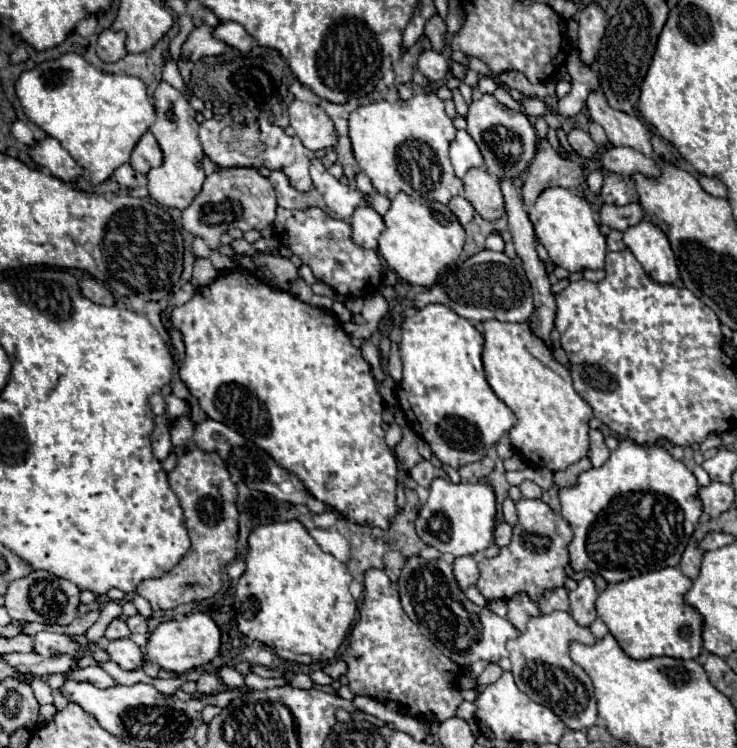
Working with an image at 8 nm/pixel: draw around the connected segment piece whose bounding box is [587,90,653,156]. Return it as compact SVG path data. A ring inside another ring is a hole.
M595 90L587 98L587 110L593 122L601 124L607 132L607 138L613 146L629 146L645 156L653 154L651 140L647 128L639 122L637 116L629 116L625 112L613 110L607 104L607 98L603 92Z

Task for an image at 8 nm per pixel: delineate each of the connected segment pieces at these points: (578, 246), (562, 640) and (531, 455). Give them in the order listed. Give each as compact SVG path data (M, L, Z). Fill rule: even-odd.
M547 188L541 192L541 196L537 198L537 202L529 208L529 218L535 224L535 234L537 234L537 242L541 242L547 252L549 258L553 260L555 266L563 266L569 272L581 272L581 270L597 270L605 266L605 254L607 254L607 244L605 244L605 236L599 232L599 224L593 218L593 210L589 206L589 202L577 194L573 194L567 188Z
M557 612L557 614L539 614L533 616L527 622L525 632L521 632L515 640L507 642L509 650L509 660L513 664L513 676L515 684L519 690L523 690L531 700L551 708L567 728L571 730L587 730L597 722L597 704L595 704L595 694L593 694L593 684L591 678L585 674L583 668L579 668L571 658L569 658L569 642L577 640L581 644L593 644L597 638L591 634L589 628L579 626L567 612ZM539 664L545 664L549 668L547 674L539 674ZM537 678L545 678L551 684L537 684Z
M499 320L483 322L483 368L493 392L513 410L517 424L509 438L515 450L531 466L565 470L587 456L591 406L575 392L569 370L553 358L549 346L539 340L527 322L509 324Z

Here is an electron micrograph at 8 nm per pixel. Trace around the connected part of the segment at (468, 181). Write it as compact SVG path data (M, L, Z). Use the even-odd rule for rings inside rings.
M471 168L463 178L463 186L465 198L485 220L497 220L505 214L499 182L485 168Z

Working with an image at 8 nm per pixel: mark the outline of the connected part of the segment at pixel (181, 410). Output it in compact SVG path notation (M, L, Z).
M169 394L169 396L165 398L165 402L167 402L167 418L169 418L169 420L181 418L181 416L189 410L187 402L181 400L181 398L177 398L177 396L173 396L173 394Z

